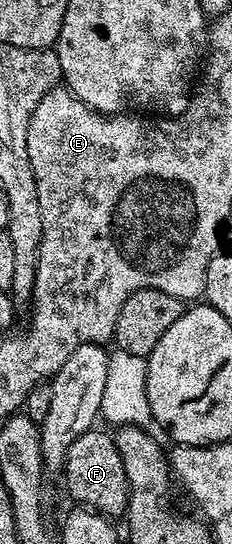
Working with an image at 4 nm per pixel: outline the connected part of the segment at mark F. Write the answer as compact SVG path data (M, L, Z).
M92 428L77 437L69 447L61 474L67 477L67 490L78 505L108 516L122 515L126 511L129 484L125 464L121 464L121 452L117 452L117 444L110 433Z

